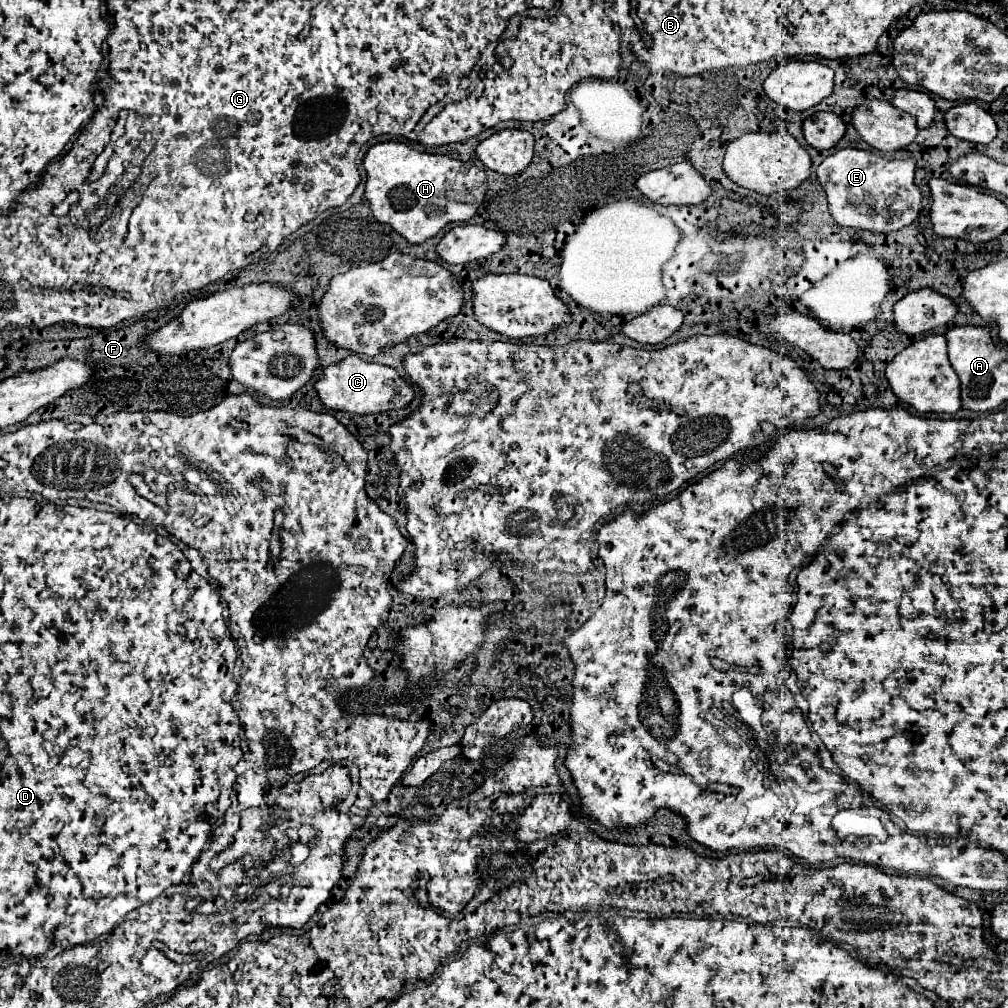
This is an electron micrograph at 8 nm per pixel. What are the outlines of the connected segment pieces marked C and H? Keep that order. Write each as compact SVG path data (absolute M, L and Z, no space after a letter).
M348 355L340 363L328 365L316 381L316 393L326 409L346 411L350 415L374 415L390 409L402 409L414 399L412 387L392 367L368 363L358 355Z
M386 141L368 149L362 161L366 169L366 199L374 217L388 223L410 243L422 243L438 235L450 223L468 221L486 193L486 173L446 155L420 153L406 143Z

